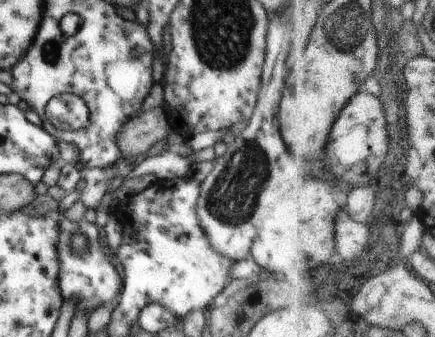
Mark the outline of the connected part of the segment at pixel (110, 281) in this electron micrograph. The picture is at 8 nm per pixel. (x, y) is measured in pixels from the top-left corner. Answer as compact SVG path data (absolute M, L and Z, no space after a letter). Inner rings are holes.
M57 215L60 224L59 243L57 250L59 253L59 288L63 295L63 301L69 297L76 296L79 301L77 312L89 311L91 314L99 306L108 303L118 293L121 280L116 273L116 267L111 261L111 256L106 255L101 245L98 229L94 224L88 223L85 219L79 222L70 220ZM76 235L86 238L87 248L81 254L73 252L71 248L72 238Z

